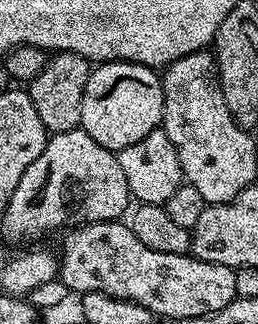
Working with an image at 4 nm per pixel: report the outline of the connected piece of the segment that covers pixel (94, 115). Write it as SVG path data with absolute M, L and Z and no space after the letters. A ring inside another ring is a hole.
M107 61L91 68L90 78L84 87L81 129L100 147L120 150L140 143L144 135L159 128L164 111L162 78L149 65L137 65L131 61Z

